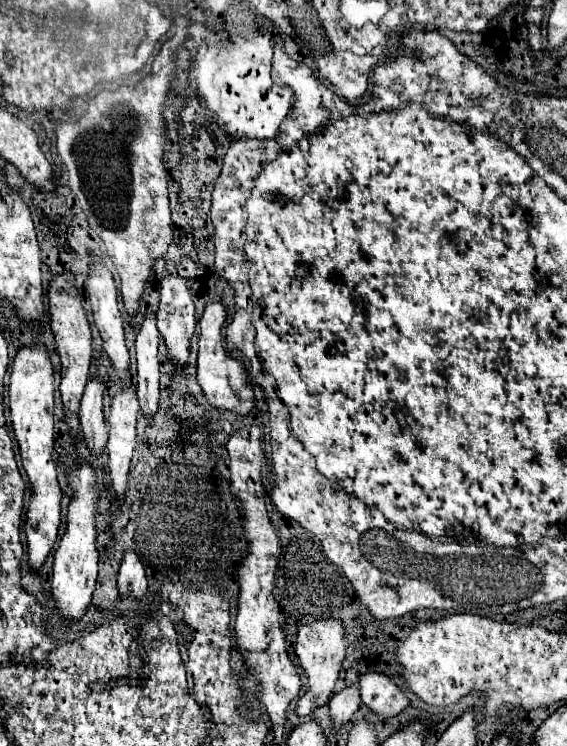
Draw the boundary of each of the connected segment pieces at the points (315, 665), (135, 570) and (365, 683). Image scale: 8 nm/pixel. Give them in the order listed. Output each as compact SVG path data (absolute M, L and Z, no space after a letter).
M328 618L328 620L316 620L312 624L306 624L298 630L296 642L294 642L294 654L308 678L308 686L304 696L298 700L296 714L298 716L308 716L312 714L318 706L324 706L328 698L332 696L332 688L338 680L342 660L346 654L346 640L344 640L344 626L340 620Z
M128 550L120 564L118 590L120 590L122 598L134 598L134 600L142 600L148 590L144 566L142 566L138 554L134 554L134 550Z
M366 672L360 676L360 694L362 704L370 708L380 722L398 716L410 704L410 700L392 682L392 678L380 672Z

